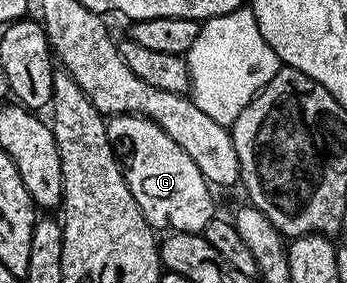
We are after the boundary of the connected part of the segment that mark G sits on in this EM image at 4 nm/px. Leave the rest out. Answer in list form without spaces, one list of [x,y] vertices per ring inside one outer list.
[[[120,113],[111,116],[106,123],[108,139],[114,146],[122,174],[146,217],[155,230],[171,233],[202,233],[209,221],[216,216],[212,186],[192,163],[192,159],[152,119],[136,113]]]

